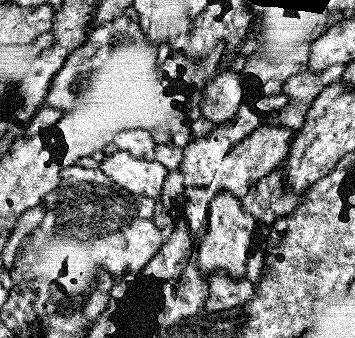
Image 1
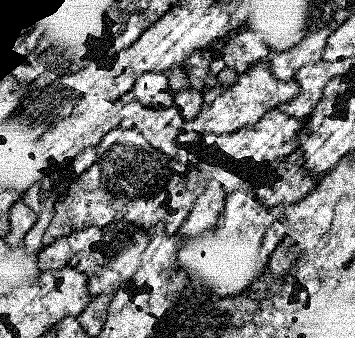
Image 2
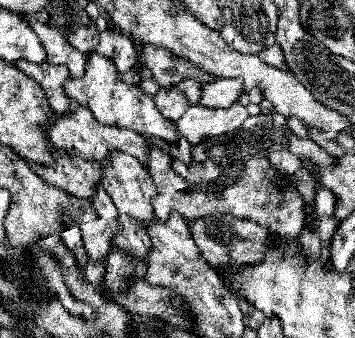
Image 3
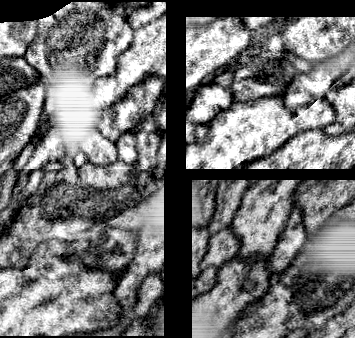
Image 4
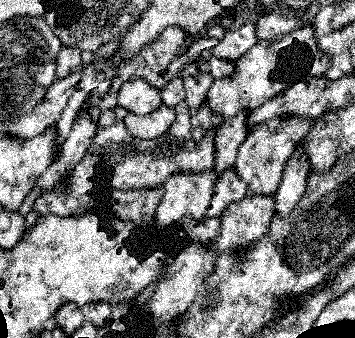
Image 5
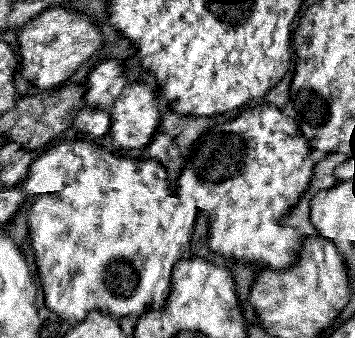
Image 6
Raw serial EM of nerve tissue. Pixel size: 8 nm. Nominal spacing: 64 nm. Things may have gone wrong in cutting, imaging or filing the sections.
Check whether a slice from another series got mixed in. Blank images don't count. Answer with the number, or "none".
6

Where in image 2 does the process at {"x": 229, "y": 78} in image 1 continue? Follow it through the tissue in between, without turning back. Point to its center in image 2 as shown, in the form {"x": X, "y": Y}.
{"x": 247, "y": 48}

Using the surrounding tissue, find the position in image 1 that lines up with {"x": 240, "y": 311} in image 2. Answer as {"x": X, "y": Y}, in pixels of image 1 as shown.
{"x": 240, "y": 320}

